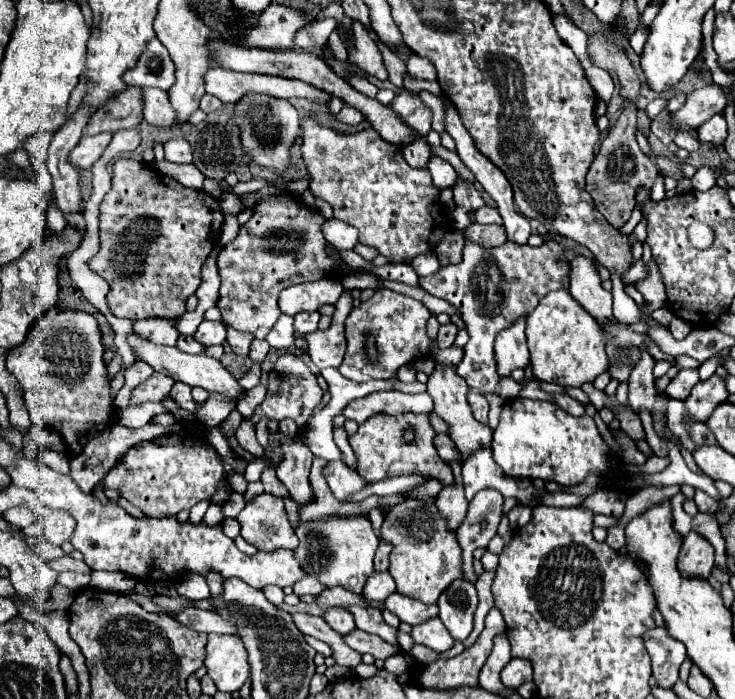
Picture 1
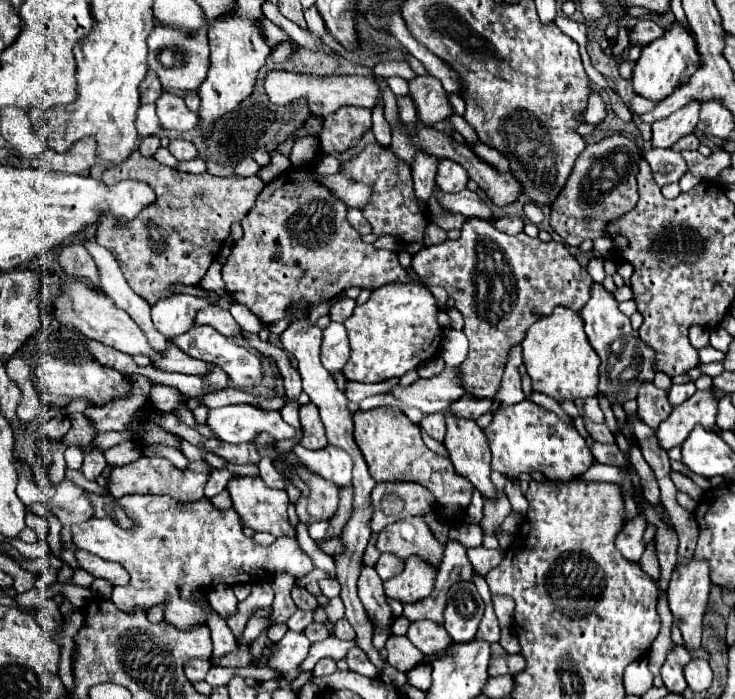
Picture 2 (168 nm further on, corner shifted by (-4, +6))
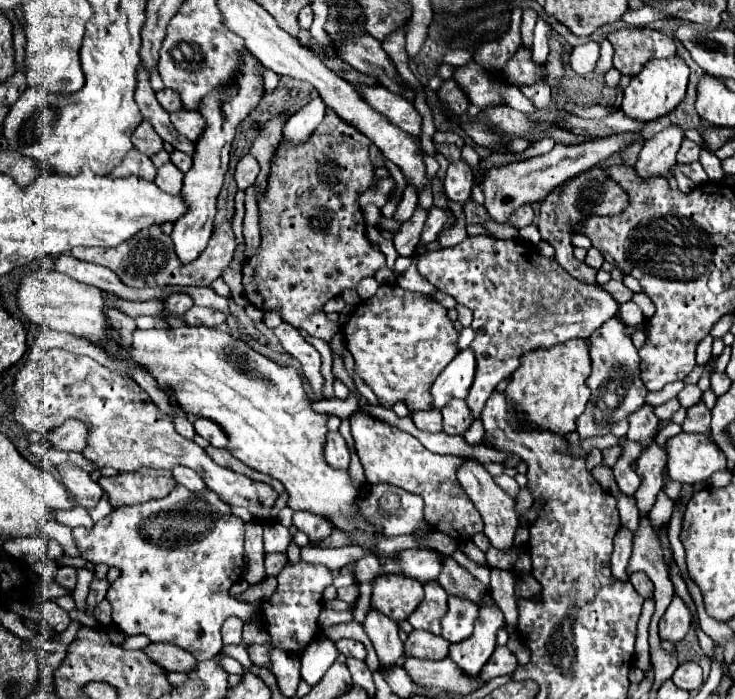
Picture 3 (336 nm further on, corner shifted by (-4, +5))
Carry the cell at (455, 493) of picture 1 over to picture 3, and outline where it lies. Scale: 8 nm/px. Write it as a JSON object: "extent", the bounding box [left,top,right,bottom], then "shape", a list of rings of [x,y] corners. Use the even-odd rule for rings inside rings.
{"extent":[408,581,448,635],"shape":[[[428,581],[424,585],[424,599],[422,603],[416,607],[416,611],[408,617],[408,623],[414,629],[426,629],[432,631],[434,635],[440,635],[442,627],[440,627],[440,619],[446,615],[446,599],[448,593],[444,591],[444,587],[440,587],[438,581]]]}

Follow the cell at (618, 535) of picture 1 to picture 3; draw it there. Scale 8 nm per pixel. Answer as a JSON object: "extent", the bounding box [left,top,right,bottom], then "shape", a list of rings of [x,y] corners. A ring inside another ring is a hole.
{"extent":[628,571,654,597],"shape":[[[644,571],[628,573],[628,581],[636,587],[636,591],[638,591],[642,597],[652,597],[654,585],[652,585],[652,581],[646,577],[646,573],[644,573]]]}

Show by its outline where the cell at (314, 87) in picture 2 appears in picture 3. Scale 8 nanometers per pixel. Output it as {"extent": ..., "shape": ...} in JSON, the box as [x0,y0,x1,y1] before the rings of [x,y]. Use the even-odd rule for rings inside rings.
{"extent":[356,85,422,135],"shape":[[[356,85],[356,91],[360,91],[364,99],[368,99],[368,105],[374,111],[380,111],[380,115],[388,117],[392,125],[404,129],[410,135],[420,135],[422,117],[402,95],[392,95],[392,91],[380,85]]]}

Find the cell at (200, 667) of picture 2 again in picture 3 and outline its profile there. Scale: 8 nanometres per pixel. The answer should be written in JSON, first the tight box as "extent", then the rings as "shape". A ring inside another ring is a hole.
{"extent":[146,643,196,673],"shape":[[[150,643],[146,647],[148,655],[168,671],[180,671],[188,673],[196,669],[196,659],[194,655],[188,655],[188,651],[172,645],[172,643]]]}

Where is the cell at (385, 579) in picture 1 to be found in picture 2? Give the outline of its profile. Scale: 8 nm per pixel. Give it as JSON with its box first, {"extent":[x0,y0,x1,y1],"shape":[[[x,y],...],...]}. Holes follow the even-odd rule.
{"extent":[376,552,404,580],"shape":[[[388,552],[380,554],[380,560],[376,564],[376,572],[382,580],[388,580],[388,578],[400,574],[402,570],[404,570],[404,558],[398,558],[398,556],[388,554]]]}

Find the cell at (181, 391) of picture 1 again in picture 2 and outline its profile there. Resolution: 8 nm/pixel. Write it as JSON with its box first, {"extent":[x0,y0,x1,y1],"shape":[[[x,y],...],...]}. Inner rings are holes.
{"extent":[150,384,178,412],"shape":[[[156,384],[150,392],[150,402],[162,410],[162,412],[172,412],[172,408],[176,406],[178,402],[178,390],[176,388],[170,388],[170,386],[164,386],[164,384]]]}

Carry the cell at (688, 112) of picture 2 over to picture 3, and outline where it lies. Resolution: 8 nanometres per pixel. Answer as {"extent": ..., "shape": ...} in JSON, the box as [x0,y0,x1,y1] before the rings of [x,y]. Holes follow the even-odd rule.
{"extent":[634,123,686,179],"shape":[[[672,123],[666,129],[662,129],[658,135],[646,139],[638,163],[634,165],[638,175],[644,179],[650,175],[670,177],[670,169],[676,163],[676,153],[684,137],[686,137],[684,129]]]}

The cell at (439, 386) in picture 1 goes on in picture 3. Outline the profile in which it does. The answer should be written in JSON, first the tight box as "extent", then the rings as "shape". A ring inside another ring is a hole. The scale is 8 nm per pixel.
{"extent":[456,457,518,549],"shape":[[[464,457],[462,467],[456,471],[456,477],[460,481],[460,485],[464,487],[464,491],[468,493],[468,497],[472,499],[472,503],[476,505],[476,509],[482,515],[484,521],[484,533],[490,539],[492,547],[496,549],[510,549],[512,541],[514,541],[514,531],[518,527],[518,515],[514,511],[514,499],[510,499],[494,481],[494,477],[486,471],[486,467],[474,459],[474,457]]]}

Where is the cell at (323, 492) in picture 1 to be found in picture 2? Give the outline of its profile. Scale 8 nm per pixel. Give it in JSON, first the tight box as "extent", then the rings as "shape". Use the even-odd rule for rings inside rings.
{"extent":[298,404,328,448],"shape":[[[314,404],[300,406],[298,416],[300,416],[300,428],[302,428],[300,444],[304,448],[324,448],[328,444],[328,440],[326,440],[324,426],[322,426],[316,406]]]}

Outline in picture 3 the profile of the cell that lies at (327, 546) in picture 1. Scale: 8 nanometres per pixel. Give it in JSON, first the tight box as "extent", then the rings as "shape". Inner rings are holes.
{"extent":[362,607,404,667],"shape":[[[370,607],[362,627],[372,641],[382,667],[394,665],[398,661],[398,657],[404,655],[402,641],[398,637],[398,625],[392,619],[388,619],[384,613]]]}

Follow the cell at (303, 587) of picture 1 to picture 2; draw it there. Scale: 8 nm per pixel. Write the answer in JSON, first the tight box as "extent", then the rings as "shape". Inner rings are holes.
{"extent":[320,580,340,598],"shape":[[[320,580],[320,588],[322,588],[322,594],[326,598],[340,596],[340,584],[336,580]]]}

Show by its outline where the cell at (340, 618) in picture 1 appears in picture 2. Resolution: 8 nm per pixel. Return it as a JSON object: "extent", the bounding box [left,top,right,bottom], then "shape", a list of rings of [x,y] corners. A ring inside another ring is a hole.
{"extent":[334,618,356,640],"shape":[[[342,618],[336,622],[334,626],[334,636],[340,638],[340,640],[354,640],[356,634],[352,634],[352,626],[348,626],[348,620]]]}

